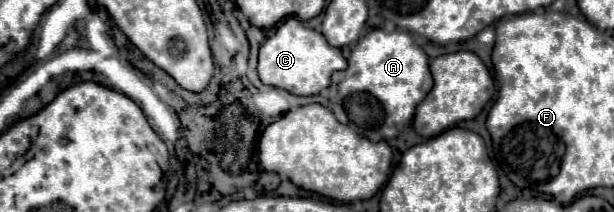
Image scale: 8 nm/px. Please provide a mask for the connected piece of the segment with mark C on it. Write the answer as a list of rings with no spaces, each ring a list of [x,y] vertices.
[[[290,17],[266,43],[260,47],[258,55],[258,75],[264,85],[272,85],[278,89],[286,89],[292,95],[316,95],[330,85],[330,77],[334,71],[344,69],[346,59],[340,49],[330,47],[322,33],[304,27],[298,19]]]

